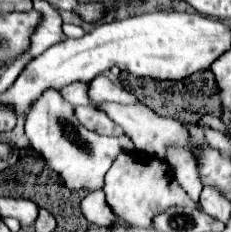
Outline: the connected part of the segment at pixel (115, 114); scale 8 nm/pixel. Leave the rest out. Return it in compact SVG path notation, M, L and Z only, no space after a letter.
M100 103L96 107L126 131L136 151L164 159L164 147L168 147L168 143L184 143L184 127L180 127L176 119L160 117L142 103Z

